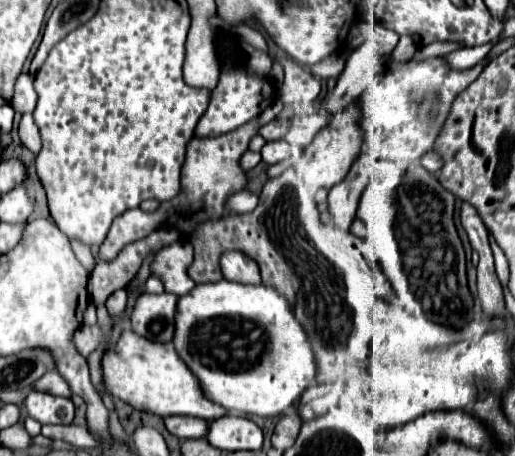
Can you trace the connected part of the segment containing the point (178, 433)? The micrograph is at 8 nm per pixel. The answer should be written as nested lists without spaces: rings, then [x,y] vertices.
[[[165,417],[165,427],[179,439],[199,439],[207,437],[209,421],[197,417]]]

